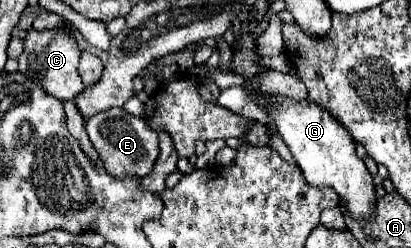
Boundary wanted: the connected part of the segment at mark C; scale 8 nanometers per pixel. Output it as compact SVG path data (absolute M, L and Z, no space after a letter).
M43 30L43 32L27 32L23 54L19 56L19 72L39 84L47 94L59 98L59 100L73 100L79 92L83 92L83 82L77 72L81 50L77 48L75 38L71 32L55 32L55 30Z

